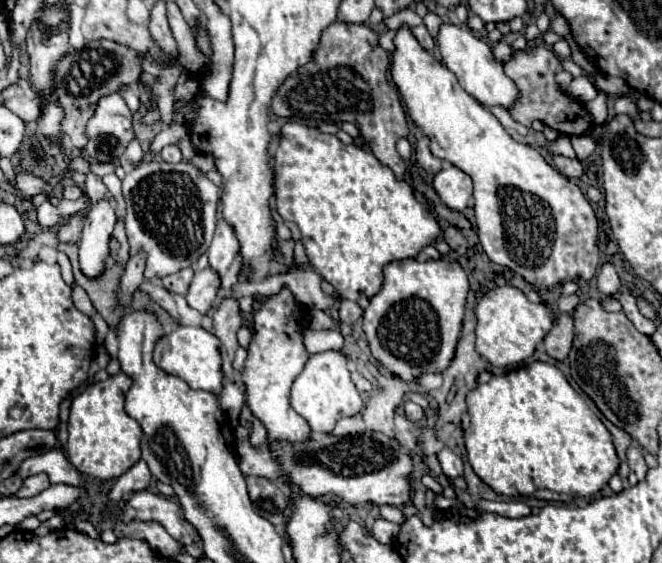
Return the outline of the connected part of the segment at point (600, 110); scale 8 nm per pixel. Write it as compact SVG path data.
M599 92L597 97L585 104L586 109L591 114L594 124L602 124L608 118L606 101L610 97L609 94Z

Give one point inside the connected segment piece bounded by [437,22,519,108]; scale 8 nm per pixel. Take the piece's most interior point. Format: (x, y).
(470, 59)

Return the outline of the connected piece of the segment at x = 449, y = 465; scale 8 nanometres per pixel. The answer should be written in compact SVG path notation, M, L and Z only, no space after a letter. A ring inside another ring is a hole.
M443 448L439 454L437 454L437 458L439 458L439 464L441 464L441 468L443 468L443 474L447 476L447 478L457 478L457 476L463 476L463 462L461 462L461 458L453 452L453 450L449 450L449 448Z

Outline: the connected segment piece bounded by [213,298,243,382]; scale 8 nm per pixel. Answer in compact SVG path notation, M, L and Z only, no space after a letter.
M225 298L217 306L217 310L213 312L213 334L221 342L219 352L223 358L223 364L221 364L223 376L225 376L225 380L231 380L231 382L235 382L235 370L233 370L231 362L235 356L235 350L239 348L235 334L237 334L241 324L243 324L243 320L241 320L241 314L237 310L237 300Z

